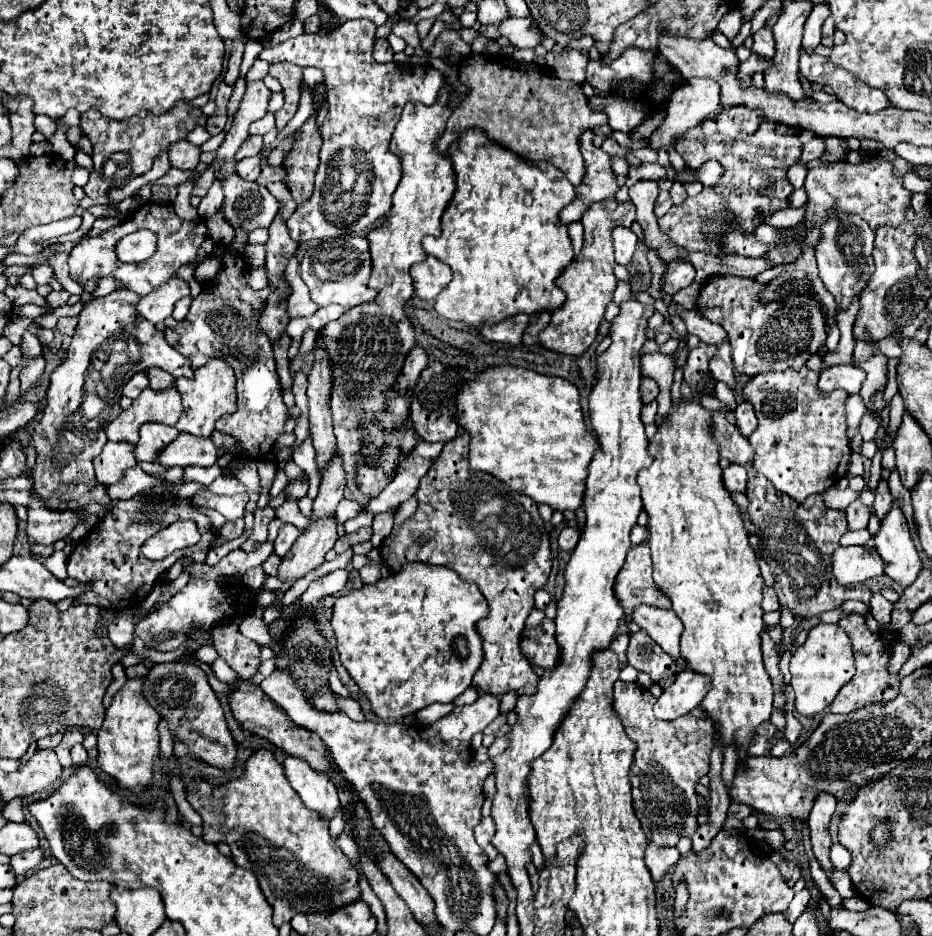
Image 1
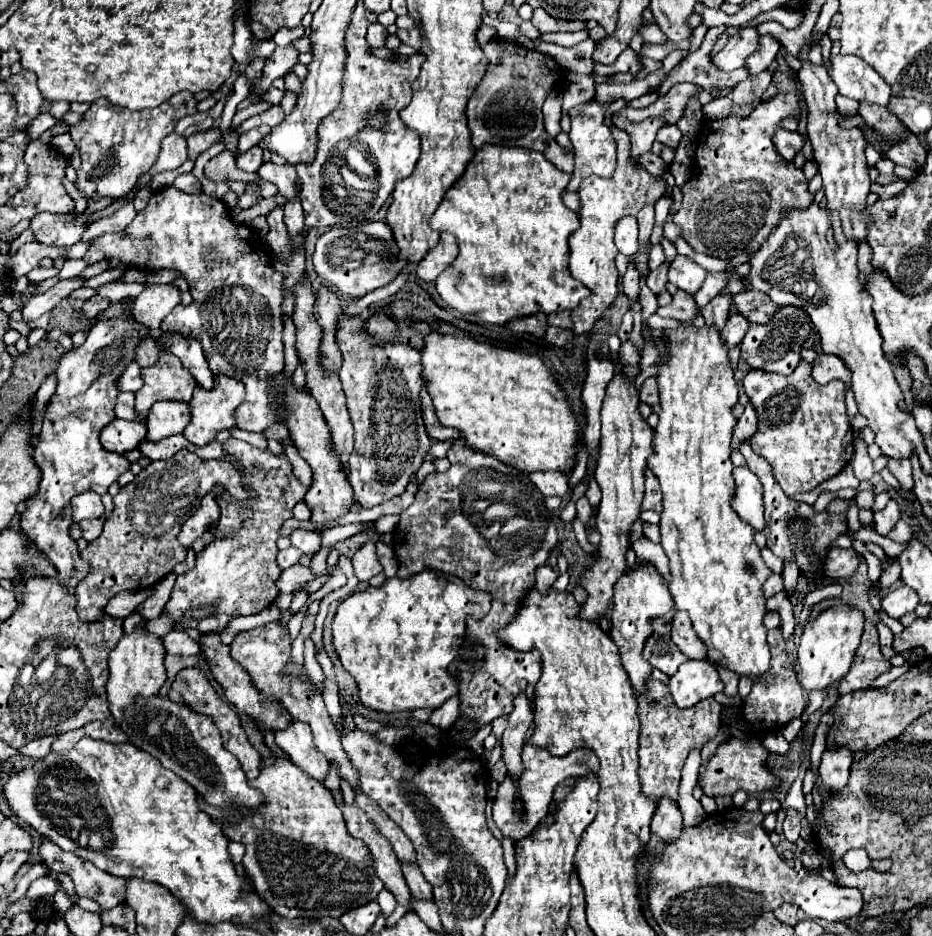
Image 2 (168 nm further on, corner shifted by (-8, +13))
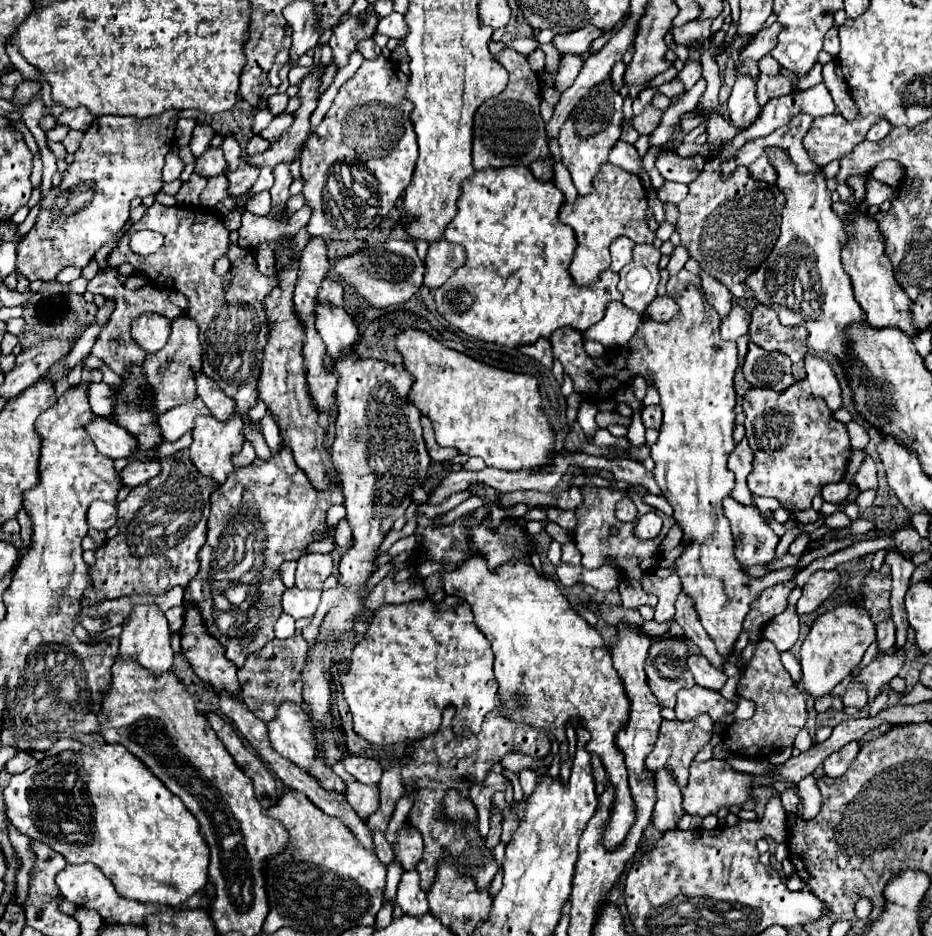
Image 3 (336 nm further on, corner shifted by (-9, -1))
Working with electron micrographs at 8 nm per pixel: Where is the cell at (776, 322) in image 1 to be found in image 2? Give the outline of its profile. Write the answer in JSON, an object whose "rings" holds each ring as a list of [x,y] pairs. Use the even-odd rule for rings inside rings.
{"rings":[[[782,306],[780,312],[772,318],[768,324],[752,324],[740,344],[742,358],[750,368],[766,370],[766,372],[778,372],[778,374],[792,374],[792,370],[800,362],[800,350],[802,342],[812,332],[812,322],[806,316],[804,310],[798,310],[794,306]]]}

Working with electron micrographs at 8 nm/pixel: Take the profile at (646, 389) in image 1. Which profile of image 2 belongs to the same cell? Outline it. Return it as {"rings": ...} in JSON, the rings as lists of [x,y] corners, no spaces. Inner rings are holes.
{"rings":[[[648,378],[648,380],[642,384],[640,400],[642,400],[644,404],[648,404],[648,406],[658,404],[658,384],[656,384],[656,378]]]}

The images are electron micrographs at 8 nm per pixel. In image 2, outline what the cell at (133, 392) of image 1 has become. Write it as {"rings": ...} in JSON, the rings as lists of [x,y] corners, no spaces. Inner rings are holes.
{"rings":[[[130,362],[124,368],[124,374],[120,374],[120,378],[116,380],[116,388],[120,392],[136,392],[142,386],[142,378],[140,378],[140,366],[136,362]]]}

